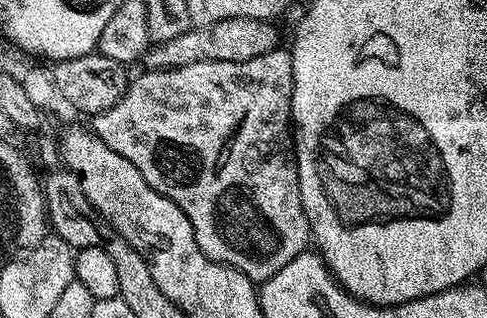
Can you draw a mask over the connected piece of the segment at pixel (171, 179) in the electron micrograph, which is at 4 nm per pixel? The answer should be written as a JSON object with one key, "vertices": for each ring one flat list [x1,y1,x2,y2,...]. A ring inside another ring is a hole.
{"vertices":[[280,46,274,48,269,54,261,54,257,58,249,58,249,62,221,62,221,61,201,61,194,62,192,65,181,66,180,68,143,70,139,77,132,79,128,83,126,92,113,106,109,106,109,110,99,112,94,116,89,124,90,131,95,133,97,138,101,138,101,142,105,142,105,146,109,146,109,150,117,150,117,154,121,154,121,158,129,158,129,162,133,162,133,166,137,166,137,170,141,170,141,178,145,178,145,182,149,182,149,186,153,186,153,190,160,192,165,198,169,198,179,209,185,214,185,218,189,218,189,222,193,226,193,234,197,238,197,246,201,246,201,250,209,259,216,260,222,264,228,264,230,268,236,268,238,272,243,272,250,280,262,282,273,278,273,274,277,274,277,270,281,270,281,266,289,266,289,262,293,262,293,258,297,258,300,254,308,251,309,245,312,243,313,237,311,227,305,218,305,210,301,206,301,190,299,189,299,162,295,159,295,142,293,139,293,121,291,119,291,99,293,98,293,62,291,61,290,51,286,47]]}

